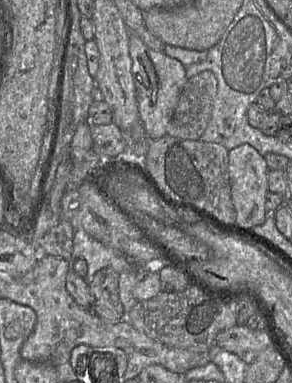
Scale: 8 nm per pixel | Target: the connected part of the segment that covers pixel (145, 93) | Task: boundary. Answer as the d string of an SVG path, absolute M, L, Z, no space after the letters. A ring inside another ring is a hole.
M130 33L129 53L132 59L132 74L139 115L148 137L151 140L157 140L167 134L179 96L187 81L186 67L204 61L207 51L165 45L164 52L159 52L150 49L139 36Z

